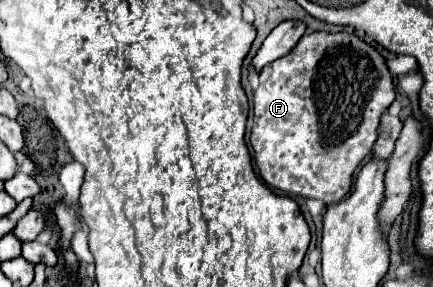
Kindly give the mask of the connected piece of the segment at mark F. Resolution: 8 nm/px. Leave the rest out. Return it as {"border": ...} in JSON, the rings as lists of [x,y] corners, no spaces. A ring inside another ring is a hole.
{"border":[[[344,32],[304,34],[290,54],[270,62],[260,72],[260,86],[254,90],[250,144],[262,180],[288,194],[338,204],[350,194],[354,170],[370,154],[380,114],[394,102],[394,96],[394,78],[386,60],[372,48],[372,42],[358,34]]]}

